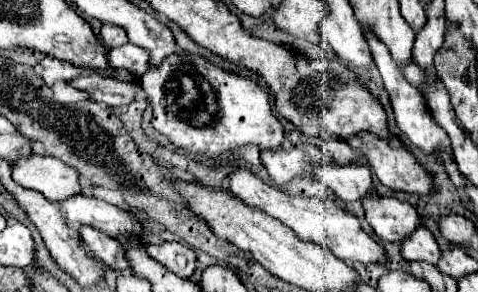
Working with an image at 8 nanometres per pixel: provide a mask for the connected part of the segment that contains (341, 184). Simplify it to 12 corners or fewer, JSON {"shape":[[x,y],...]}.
{"shape":[[313,165],[343,201],[373,191],[367,165]]}

